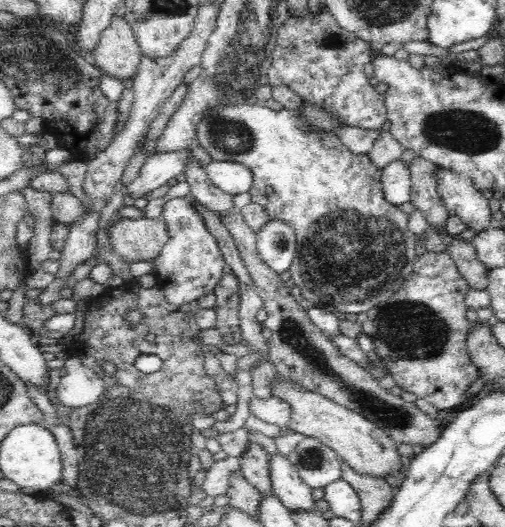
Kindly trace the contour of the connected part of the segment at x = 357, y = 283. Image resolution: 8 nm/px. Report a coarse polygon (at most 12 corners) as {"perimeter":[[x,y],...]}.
{"perimeter":[[225,102],[194,143],[294,229],[299,299],[367,313],[415,266],[383,172],[302,112]]}

